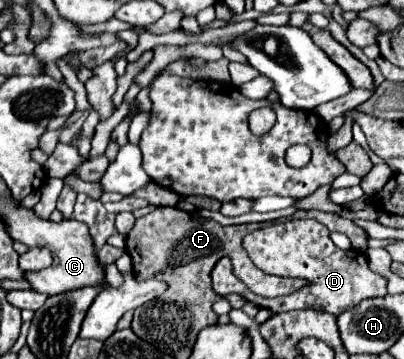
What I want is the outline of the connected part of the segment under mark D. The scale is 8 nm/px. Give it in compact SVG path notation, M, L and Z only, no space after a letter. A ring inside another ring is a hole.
M290 219L284 223L276 223L270 227L262 227L250 235L244 237L244 249L248 251L248 257L252 263L270 275L280 277L302 277L308 279L310 285L304 289L288 295L288 297L276 297L266 299L256 293L252 293L232 271L230 259L220 259L212 271L212 285L218 295L238 293L244 295L248 301L256 303L258 307L272 309L274 313L292 311L292 309L324 309L332 315L340 315L352 307L356 307L360 301L370 297L384 297L386 291L386 279L378 273L374 273L368 267L368 259L364 253L354 249L338 249L330 237L328 229L318 223L316 219Z

